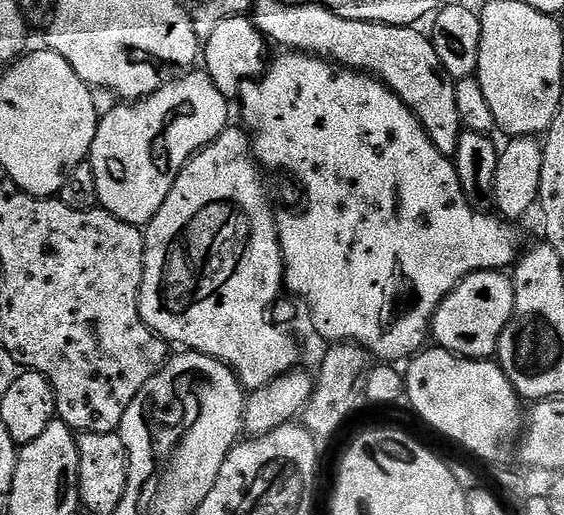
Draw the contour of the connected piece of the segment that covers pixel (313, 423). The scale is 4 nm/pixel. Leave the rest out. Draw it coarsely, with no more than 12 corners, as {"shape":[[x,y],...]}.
{"shape":[[329,345],[301,423],[334,436],[363,403],[372,357]]}

